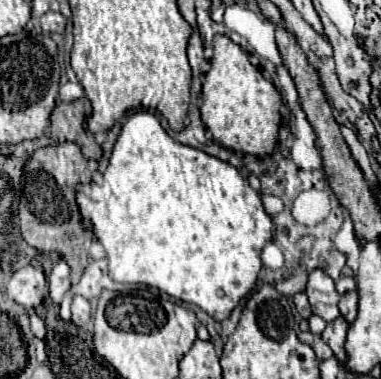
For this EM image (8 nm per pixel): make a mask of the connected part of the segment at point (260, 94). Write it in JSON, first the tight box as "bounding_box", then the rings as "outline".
{"bounding_box":[200,36,280,158],"outline":[[[214,36],[214,54],[210,58],[210,72],[202,84],[200,104],[202,122],[210,130],[214,142],[242,154],[258,158],[270,156],[278,140],[280,106],[280,92],[256,66],[252,66],[248,52],[244,52],[228,36]]]}

